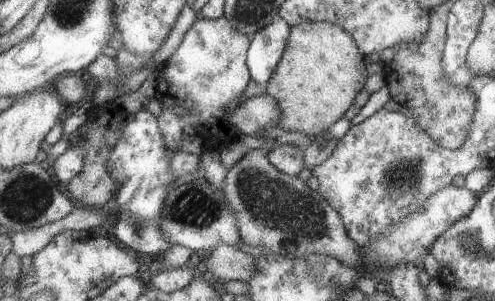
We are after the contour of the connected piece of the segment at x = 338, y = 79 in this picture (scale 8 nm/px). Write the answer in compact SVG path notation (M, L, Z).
M304 21L292 26L285 53L275 69L273 79L266 87L266 92L277 100L283 111L281 131L303 132L311 137L317 137L333 127L335 122L343 118L343 115L351 109L359 91L365 89L367 77L369 77L367 64L367 55L359 49L351 33L347 33L341 25L331 21Z

